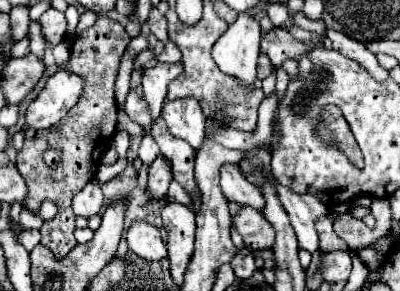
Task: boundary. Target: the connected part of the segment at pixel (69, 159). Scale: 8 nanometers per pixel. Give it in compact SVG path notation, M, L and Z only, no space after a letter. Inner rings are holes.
M100 16L94 26L78 34L70 44L72 46L70 58L62 66L62 70L78 74L84 80L82 98L76 102L72 110L68 110L68 114L60 122L56 122L46 130L38 130L34 138L24 140L24 148L18 152L16 168L20 170L28 186L26 206L30 210L38 210L38 206L44 200L52 200L58 206L58 214L52 220L46 220L44 226L40 228L42 232L40 244L46 246L58 260L66 258L70 250L76 246L76 238L74 238L76 226L74 226L74 212L70 208L70 200L86 182L94 178L100 158L110 148L110 142L116 134L118 108L114 102L114 80L116 80L120 56L128 42L130 36L126 34L124 26L118 20L106 16ZM50 146L62 150L62 162L58 162L56 170L50 170L50 166L42 162L42 150Z

